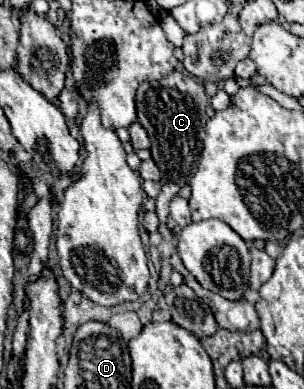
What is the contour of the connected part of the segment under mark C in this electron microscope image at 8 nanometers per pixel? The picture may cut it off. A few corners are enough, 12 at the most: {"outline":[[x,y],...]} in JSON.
{"outline":[[181,72],[137,90],[137,120],[161,170],[165,240],[169,200],[199,166],[203,84]]}

